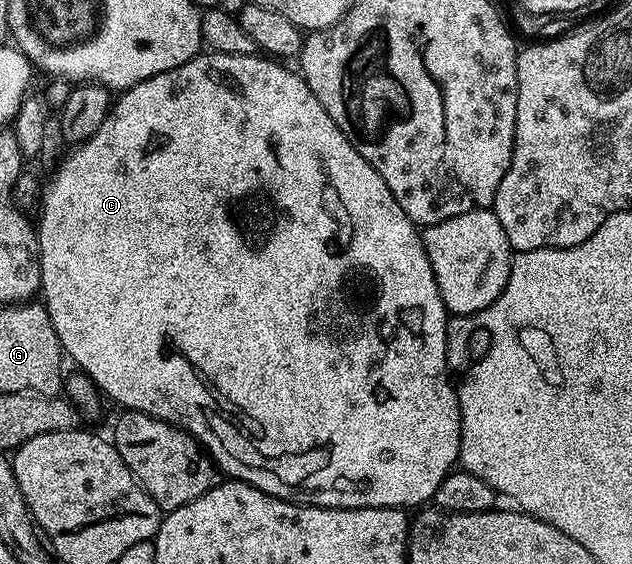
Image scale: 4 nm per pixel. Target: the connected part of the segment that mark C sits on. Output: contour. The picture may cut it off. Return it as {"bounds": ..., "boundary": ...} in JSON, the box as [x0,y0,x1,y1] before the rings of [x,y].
{"bounds":[38,51,460,511],"boundary":[[[204,51],[204,52],[201,52],[201,53],[200,53],[200,54],[199,54],[199,55],[197,55],[197,56],[194,56],[194,57],[191,57],[191,59],[190,59],[190,60],[189,60],[189,61],[187,61],[187,62],[186,62],[186,63],[182,63],[182,67],[174,67],[174,68],[173,68],[173,69],[171,69],[171,70],[170,70],[170,71],[166,71],[166,72],[165,72],[165,73],[163,73],[163,74],[162,74],[162,75],[154,75],[154,76],[153,76],[153,77],[151,77],[151,78],[150,78],[150,79],[146,79],[146,80],[145,80],[145,81],[143,81],[143,82],[142,82],[142,83],[138,83],[138,84],[137,84],[137,85],[135,85],[135,87],[133,87],[133,89],[126,89],[126,90],[123,90],[123,92],[121,92],[121,93],[120,93],[120,94],[119,94],[119,97],[118,97],[118,100],[117,100],[117,101],[116,101],[116,102],[115,102],[115,104],[113,104],[113,106],[112,106],[112,108],[111,108],[111,109],[109,109],[109,110],[108,110],[108,117],[107,117],[107,118],[106,118],[106,120],[104,120],[104,122],[103,122],[103,123],[102,123],[102,127],[98,127],[98,131],[97,131],[97,132],[96,132],[96,133],[95,133],[95,135],[93,135],[93,136],[92,136],[92,138],[91,138],[91,139],[89,139],[89,141],[85,141],[85,142],[83,142],[83,143],[80,143],[80,144],[77,144],[77,145],[76,145],[76,146],[75,146],[75,148],[73,148],[73,149],[76,149],[76,150],[74,150],[74,151],[73,151],[73,153],[72,153],[72,154],[70,154],[70,153],[71,153],[71,152],[69,152],[69,153],[68,153],[68,154],[67,154],[67,156],[65,156],[65,157],[64,157],[64,158],[63,158],[63,160],[61,160],[61,161],[60,161],[60,162],[59,162],[59,164],[58,164],[58,165],[56,165],[56,167],[55,167],[55,169],[54,169],[54,172],[53,172],[53,173],[52,173],[52,174],[51,174],[51,176],[53,176],[53,177],[52,177],[52,178],[50,178],[50,179],[49,179],[49,181],[46,181],[46,184],[45,184],[45,185],[44,185],[44,186],[43,186],[43,189],[42,189],[42,196],[41,196],[41,198],[40,198],[40,200],[39,200],[39,202],[38,202],[38,212],[39,212],[39,211],[40,211],[40,225],[39,225],[39,221],[38,221],[38,244],[39,244],[39,247],[40,247],[40,293],[41,293],[41,294],[42,294],[42,304],[43,304],[43,306],[44,306],[44,308],[45,308],[45,309],[47,309],[47,310],[48,310],[48,314],[49,314],[49,315],[50,315],[50,323],[54,323],[54,331],[55,331],[55,332],[56,332],[56,334],[57,334],[57,335],[58,335],[58,339],[59,339],[59,340],[60,340],[60,347],[61,347],[61,350],[63,350],[63,352],[64,352],[64,353],[65,353],[65,354],[66,354],[66,357],[67,357],[67,360],[68,360],[68,357],[69,357],[69,359],[70,359],[70,360],[72,360],[72,361],[73,361],[73,363],[74,363],[74,364],[76,364],[76,366],[75,366],[75,368],[76,368],[76,369],[77,369],[77,370],[79,370],[79,372],[81,372],[81,373],[84,373],[84,374],[85,374],[85,375],[86,375],[86,376],[88,376],[88,377],[89,377],[89,379],[91,379],[91,380],[92,380],[92,381],[93,381],[93,383],[94,383],[94,384],[95,384],[95,385],[96,385],[96,388],[98,388],[98,389],[99,389],[99,392],[100,392],[100,393],[101,393],[101,394],[103,394],[103,396],[104,396],[104,397],[105,397],[105,398],[107,398],[107,396],[108,396],[108,397],[109,397],[109,399],[110,399],[110,400],[112,400],[112,401],[117,401],[117,403],[118,403],[118,404],[120,404],[120,405],[124,405],[124,406],[120,406],[120,407],[123,407],[123,408],[124,408],[124,409],[125,409],[125,410],[128,410],[128,411],[131,411],[131,412],[134,412],[134,413],[145,413],[145,414],[146,414],[146,415],[150,415],[150,416],[151,416],[151,417],[157,417],[157,418],[158,418],[158,419],[162,419],[162,420],[163,420],[163,421],[168,421],[168,422],[170,422],[170,423],[171,423],[171,425],[178,425],[178,426],[180,426],[180,428],[182,428],[182,429],[184,429],[184,430],[186,430],[186,431],[187,431],[187,433],[188,433],[188,434],[190,434],[190,436],[191,436],[191,437],[195,437],[195,438],[196,438],[196,440],[197,440],[197,441],[199,441],[199,442],[200,442],[200,444],[201,444],[201,445],[203,445],[203,446],[204,446],[204,448],[205,448],[205,450],[206,450],[206,452],[207,452],[207,454],[208,454],[208,456],[209,456],[209,457],[211,457],[211,458],[212,458],[212,460],[213,460],[213,461],[215,461],[215,462],[216,462],[216,464],[217,464],[217,466],[219,466],[219,468],[220,468],[220,469],[221,469],[221,470],[223,470],[223,472],[224,472],[224,469],[225,469],[225,471],[226,471],[226,472],[228,472],[228,473],[225,473],[225,474],[227,474],[227,476],[228,476],[228,477],[229,477],[229,478],[232,478],[232,479],[235,479],[235,480],[237,480],[237,481],[245,481],[245,483],[247,483],[247,485],[253,485],[253,486],[254,486],[254,487],[258,487],[258,491],[266,491],[266,492],[267,492],[267,493],[269,493],[269,494],[270,494],[270,495],[274,495],[274,496],[275,496],[275,497],[281,497],[281,499],[283,499],[283,500],[284,500],[284,501],[295,501],[295,502],[296,502],[296,504],[297,504],[297,505],[317,505],[317,506],[318,506],[318,507],[330,507],[330,508],[331,508],[331,509],[361,509],[361,508],[362,508],[362,507],[386,507],[386,508],[387,508],[387,509],[403,509],[403,510],[405,510],[405,511],[412,511],[412,510],[415,510],[415,509],[416,509],[416,508],[417,508],[417,507],[424,507],[424,506],[427,506],[427,505],[428,505],[428,504],[429,504],[429,502],[431,502],[431,501],[432,501],[432,500],[433,500],[433,498],[435,498],[435,495],[436,495],[436,492],[437,492],[437,491],[438,491],[438,483],[442,483],[442,479],[446,479],[446,478],[447,478],[447,477],[448,477],[448,474],[449,474],[449,472],[450,472],[450,470],[451,470],[451,469],[452,469],[452,468],[453,468],[453,466],[455,466],[455,465],[456,465],[456,464],[457,464],[457,462],[459,462],[459,460],[460,460],[460,404],[459,404],[459,403],[458,403],[458,399],[457,399],[457,398],[456,398],[456,390],[457,390],[457,386],[456,386],[456,385],[455,385],[455,384],[453,384],[453,382],[452,382],[452,385],[451,385],[451,383],[450,383],[450,382],[448,382],[448,377],[450,377],[450,370],[449,370],[449,367],[448,367],[448,365],[447,365],[447,353],[446,353],[446,347],[447,347],[447,327],[448,327],[448,320],[449,320],[449,318],[450,318],[450,314],[449,314],[449,311],[448,311],[448,309],[447,309],[447,307],[446,307],[446,306],[445,306],[445,305],[444,305],[444,303],[443,303],[443,301],[442,301],[442,295],[441,295],[441,294],[440,294],[440,293],[439,293],[439,289],[438,289],[438,283],[436,283],[436,282],[435,282],[435,273],[434,273],[434,271],[433,271],[433,270],[432,270],[432,269],[431,269],[431,265],[430,265],[430,259],[428,259],[428,258],[427,258],[427,251],[425,251],[425,249],[424,249],[424,245],[423,245],[423,239],[422,239],[422,237],[421,237],[421,230],[420,230],[420,229],[419,229],[419,228],[418,228],[418,226],[417,226],[417,224],[416,224],[416,222],[415,222],[415,221],[412,221],[412,220],[410,220],[410,218],[409,218],[409,217],[408,217],[408,216],[407,216],[407,215],[406,215],[406,211],[402,211],[402,207],[398,207],[398,199],[394,199],[394,195],[393,195],[393,194],[392,194],[392,192],[391,192],[391,191],[390,191],[390,187],[386,187],[386,179],[382,179],[382,175],[378,175],[378,171],[374,171],[374,167],[370,167],[370,163],[366,163],[366,159],[365,159],[365,158],[364,158],[364,157],[363,157],[363,156],[362,156],[362,155],[361,155],[361,153],[359,153],[359,151],[357,151],[357,150],[356,150],[356,149],[355,149],[355,148],[354,148],[354,147],[353,147],[353,146],[352,146],[352,144],[350,144],[350,142],[348,142],[348,136],[346,136],[346,134],[344,134],[344,132],[343,132],[343,131],[341,131],[341,130],[340,130],[340,128],[339,128],[339,127],[338,127],[338,123],[334,123],[334,119],[330,119],[330,115],[329,115],[329,114],[328,114],[328,112],[327,112],[327,111],[326,111],[326,107],[322,107],[322,103],[318,103],[318,99],[317,99],[317,98],[316,98],[316,96],[315,96],[315,95],[314,95],[314,91],[310,91],[310,87],[309,87],[309,86],[308,86],[308,85],[307,85],[307,84],[306,84],[306,83],[305,83],[305,82],[304,82],[304,78],[303,78],[303,77],[301,77],[301,76],[300,76],[300,74],[299,74],[299,72],[297,72],[297,70],[296,70],[296,69],[295,69],[295,68],[292,68],[292,69],[287,69],[287,67],[286,67],[286,66],[284,66],[284,65],[287,65],[287,64],[284,64],[284,63],[281,63],[281,62],[280,62],[280,61],[279,61],[279,60],[276,60],[276,59],[269,59],[269,58],[268,58],[268,57],[267,57],[267,56],[264,56],[264,55],[253,55],[253,54],[252,54],[252,53],[247,53],[247,54],[246,54],[246,55],[222,55],[222,54],[221,54],[221,53],[214,53],[214,52],[211,52],[211,51]]]}

